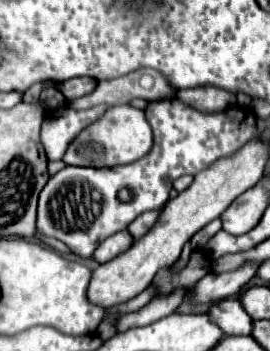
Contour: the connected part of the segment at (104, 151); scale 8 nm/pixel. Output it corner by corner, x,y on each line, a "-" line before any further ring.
131,105
111,107
97,123
89,125
67,149
63,161
67,165
85,165
85,167
115,167
127,165
145,157
153,147
153,133
149,121
141,109

